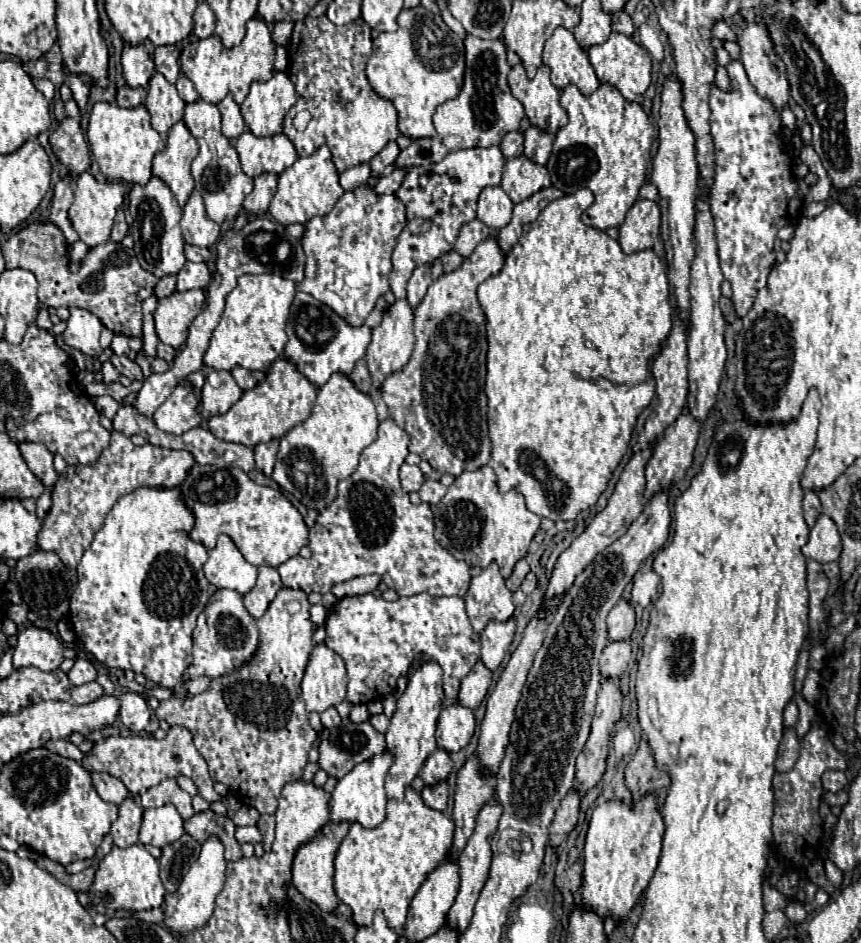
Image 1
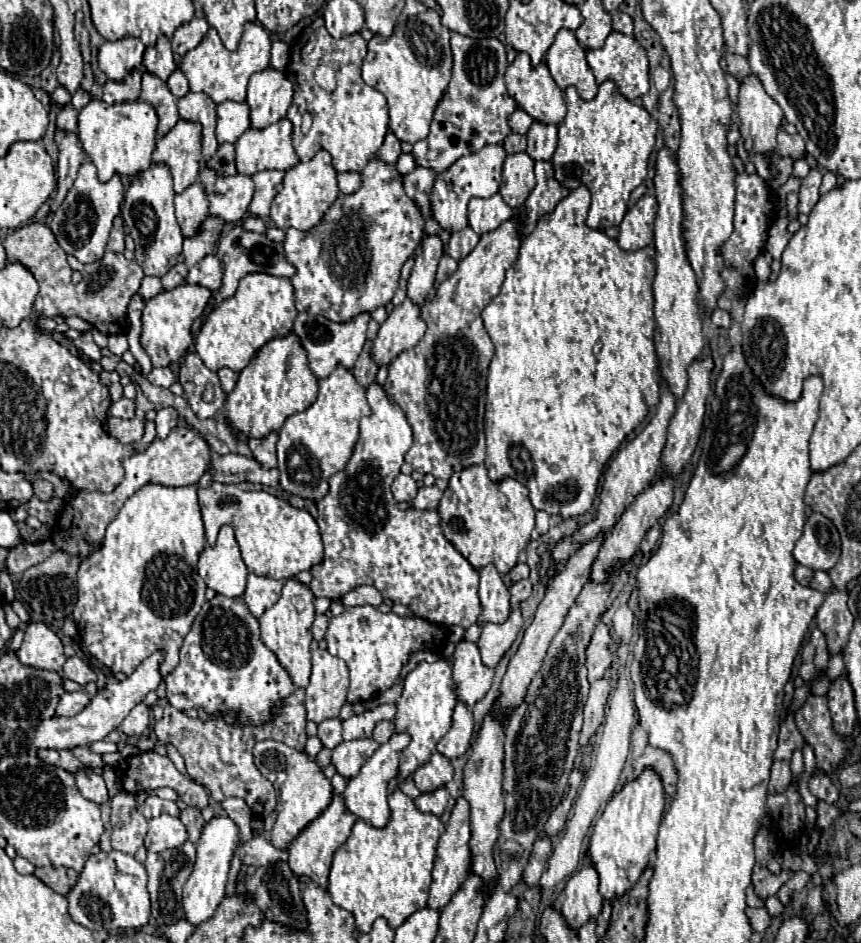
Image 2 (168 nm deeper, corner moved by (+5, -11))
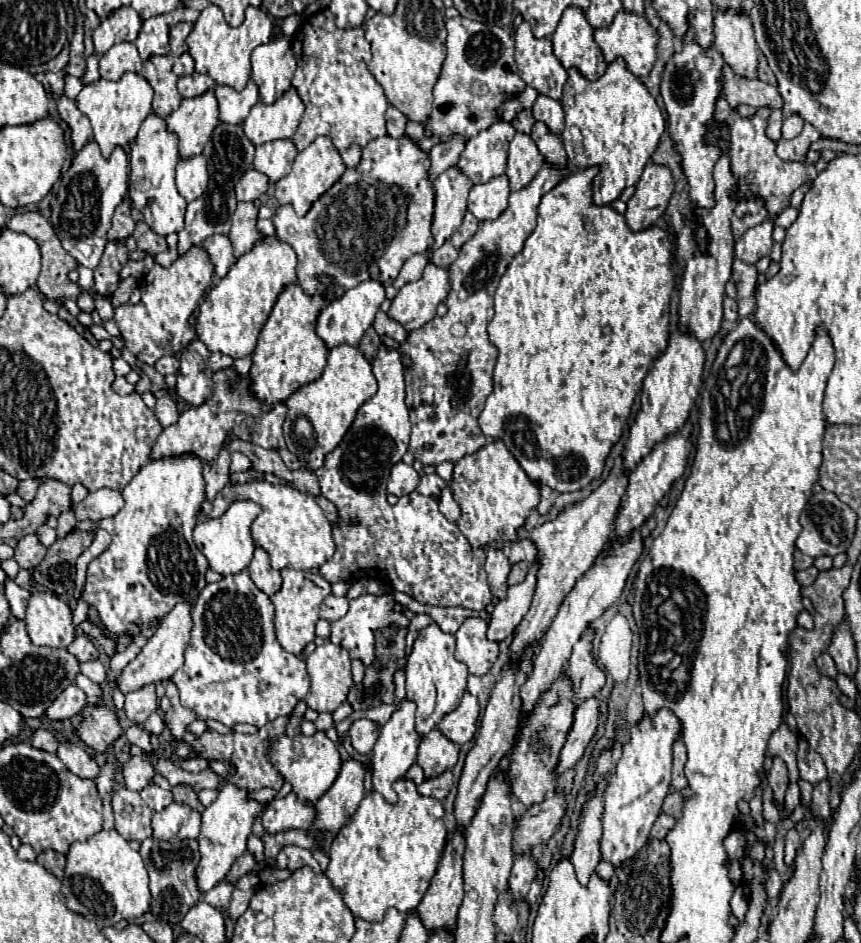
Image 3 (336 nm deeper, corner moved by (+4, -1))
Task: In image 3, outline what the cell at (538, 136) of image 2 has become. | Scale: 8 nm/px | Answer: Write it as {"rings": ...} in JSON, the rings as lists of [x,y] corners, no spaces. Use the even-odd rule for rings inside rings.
{"rings":[[[539,94],[539,98],[533,104],[533,114],[535,114],[535,120],[547,122],[551,132],[555,132],[555,134],[563,132],[565,112],[563,112],[563,106],[561,106],[559,100],[553,100],[549,96]]]}

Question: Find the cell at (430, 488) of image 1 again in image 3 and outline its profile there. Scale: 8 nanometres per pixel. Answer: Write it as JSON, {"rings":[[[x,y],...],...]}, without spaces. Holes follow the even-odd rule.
{"rings":[[[425,474],[425,476],[421,478],[419,486],[417,486],[417,492],[423,494],[423,496],[433,496],[433,498],[437,498],[439,492],[441,492],[445,486],[447,486],[447,482],[445,482],[441,476],[437,476],[437,474]]]}

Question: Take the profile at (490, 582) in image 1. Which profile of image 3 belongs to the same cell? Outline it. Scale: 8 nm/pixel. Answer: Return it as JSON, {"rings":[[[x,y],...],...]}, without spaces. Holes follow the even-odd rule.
{"rings":[[[489,548],[487,550],[487,562],[485,572],[489,580],[489,588],[495,598],[503,600],[507,596],[507,574],[511,570],[511,564],[501,548]]]}

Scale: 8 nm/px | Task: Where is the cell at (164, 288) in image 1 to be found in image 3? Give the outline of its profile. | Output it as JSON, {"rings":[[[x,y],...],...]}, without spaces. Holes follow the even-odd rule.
{"rings":[[[221,122],[213,130],[213,136],[207,142],[203,154],[207,158],[207,168],[209,168],[209,186],[207,186],[207,190],[197,200],[193,200],[193,202],[187,204],[185,226],[179,232],[179,254],[185,254],[191,246],[201,244],[211,234],[227,234],[229,232],[229,228],[231,228],[231,216],[233,216],[235,206],[237,206],[235,184],[239,182],[239,178],[249,168],[253,168],[255,146],[245,136],[241,124]]]}

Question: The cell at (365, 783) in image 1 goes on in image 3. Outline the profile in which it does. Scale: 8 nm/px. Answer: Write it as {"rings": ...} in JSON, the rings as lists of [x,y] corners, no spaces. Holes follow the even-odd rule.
{"rings":[[[405,698],[405,700],[401,700],[397,704],[397,710],[391,714],[391,718],[387,720],[387,724],[381,728],[379,740],[377,740],[377,744],[373,748],[373,754],[371,754],[373,790],[381,792],[385,796],[385,800],[391,802],[391,804],[397,802],[397,794],[395,794],[395,790],[391,786],[393,786],[393,782],[397,778],[405,776],[407,770],[411,768],[411,764],[415,762],[419,742],[421,742],[421,736],[415,730],[415,702],[411,702],[411,700]]]}

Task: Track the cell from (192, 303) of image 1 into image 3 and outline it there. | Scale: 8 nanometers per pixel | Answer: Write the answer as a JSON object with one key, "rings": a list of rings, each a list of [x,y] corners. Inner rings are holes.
{"rings":[[[201,244],[191,246],[167,268],[155,262],[155,266],[139,282],[139,304],[123,304],[115,308],[115,322],[121,330],[121,338],[141,362],[153,366],[161,356],[181,352],[195,338],[195,330],[189,326],[189,316],[211,288],[213,272],[213,262],[205,248]]]}

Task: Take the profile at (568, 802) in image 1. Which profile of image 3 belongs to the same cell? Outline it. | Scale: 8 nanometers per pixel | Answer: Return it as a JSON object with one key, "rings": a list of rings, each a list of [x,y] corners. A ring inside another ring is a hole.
{"rings":[[[515,856],[515,864],[509,876],[509,892],[513,900],[523,900],[529,892],[529,886],[535,878],[537,864],[531,862],[531,856]]]}

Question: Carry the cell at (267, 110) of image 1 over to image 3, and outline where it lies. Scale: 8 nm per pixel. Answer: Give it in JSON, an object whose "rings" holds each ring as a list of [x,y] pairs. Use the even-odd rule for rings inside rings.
{"rings":[[[277,32],[271,42],[257,46],[251,54],[251,64],[251,78],[259,86],[261,102],[275,102],[289,90],[297,68],[289,36]]]}

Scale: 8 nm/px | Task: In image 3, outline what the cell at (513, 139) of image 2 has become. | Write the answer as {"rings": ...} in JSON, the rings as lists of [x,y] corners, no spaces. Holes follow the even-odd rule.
{"rings":[[[521,110],[521,112],[515,116],[515,120],[513,120],[511,124],[515,126],[517,132],[525,132],[525,134],[529,134],[529,132],[531,132],[531,126],[535,124],[533,112],[531,112],[531,110]]]}

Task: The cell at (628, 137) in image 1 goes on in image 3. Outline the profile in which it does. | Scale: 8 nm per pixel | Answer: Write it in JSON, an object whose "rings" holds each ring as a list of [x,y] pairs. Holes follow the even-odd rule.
{"rings":[[[623,58],[613,60],[607,66],[605,74],[595,82],[589,82],[577,68],[569,68],[561,103],[565,112],[565,130],[563,130],[561,136],[563,136],[563,146],[567,150],[569,164],[573,168],[599,166],[599,174],[593,180],[593,200],[599,206],[611,204],[613,200],[617,200],[621,196],[623,188],[633,186],[633,184],[639,182],[645,164],[649,162],[651,154],[655,152],[655,148],[659,144],[659,138],[661,138],[661,134],[665,130],[665,120],[661,116],[661,110],[659,110],[655,98],[647,92],[645,84],[635,74],[631,74],[627,70],[627,64],[625,64]],[[571,126],[577,126],[581,130],[581,134],[583,134],[583,150],[581,152],[573,150],[571,134],[569,134]]]}

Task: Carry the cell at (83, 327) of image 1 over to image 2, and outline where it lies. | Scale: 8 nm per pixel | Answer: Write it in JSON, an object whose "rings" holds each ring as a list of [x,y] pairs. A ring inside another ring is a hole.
{"rings":[[[90,330],[80,332],[80,336],[74,338],[74,346],[76,346],[86,358],[90,358],[92,362],[98,362],[98,360],[102,358],[100,348],[94,344],[94,340],[92,340],[92,332],[90,332]]]}

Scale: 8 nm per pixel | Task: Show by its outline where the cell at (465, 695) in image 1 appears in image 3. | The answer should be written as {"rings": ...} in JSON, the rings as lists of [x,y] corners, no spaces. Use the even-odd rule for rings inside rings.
{"rings":[[[479,616],[467,618],[455,632],[457,636],[455,658],[467,664],[469,672],[477,676],[483,676],[493,666],[499,654],[497,644],[487,640],[485,632],[487,632],[487,622]]]}

